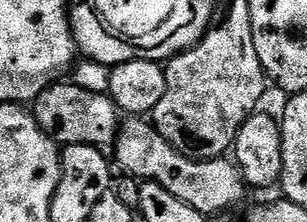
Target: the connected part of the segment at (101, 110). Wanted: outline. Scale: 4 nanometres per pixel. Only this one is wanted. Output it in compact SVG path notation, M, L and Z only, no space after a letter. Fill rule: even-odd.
M74 82L52 83L33 102L33 115L39 128L60 146L68 144L93 144L96 146L114 145L115 133L119 131L121 113L111 97L106 94L93 94L81 90Z

